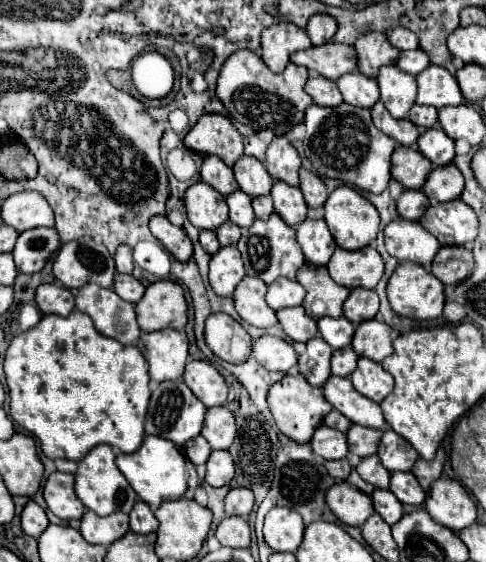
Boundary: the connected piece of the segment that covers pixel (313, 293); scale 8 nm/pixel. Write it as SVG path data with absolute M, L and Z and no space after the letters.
M303 263L297 269L297 281L307 289L303 307L316 321L324 316L341 317L349 289L337 285L325 267Z

